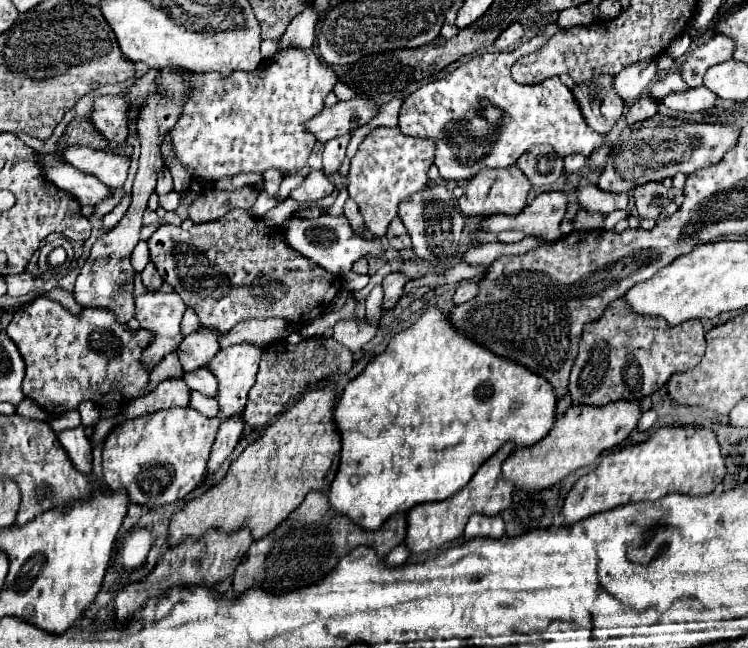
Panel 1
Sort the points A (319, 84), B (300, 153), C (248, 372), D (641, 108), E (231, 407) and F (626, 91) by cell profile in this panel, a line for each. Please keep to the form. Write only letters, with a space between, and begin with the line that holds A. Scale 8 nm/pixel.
A B
C E
D
F

